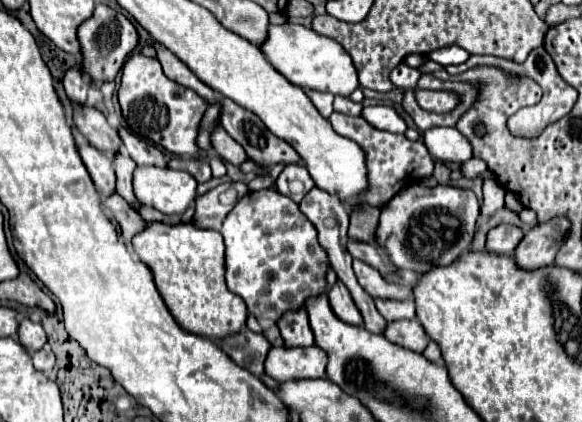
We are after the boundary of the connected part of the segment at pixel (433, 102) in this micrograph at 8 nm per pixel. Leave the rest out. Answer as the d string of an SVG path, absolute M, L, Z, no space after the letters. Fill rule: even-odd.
M415 91L417 95L417 103L423 109L435 111L435 113L449 113L455 105L455 97L447 91Z

